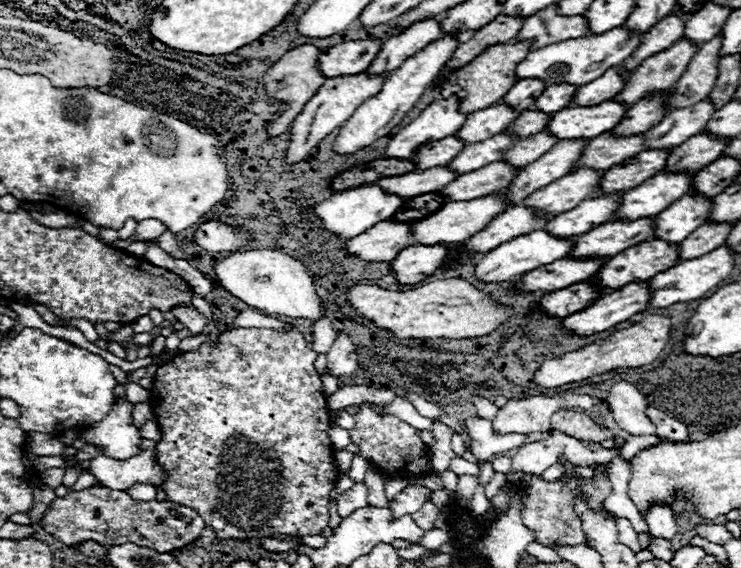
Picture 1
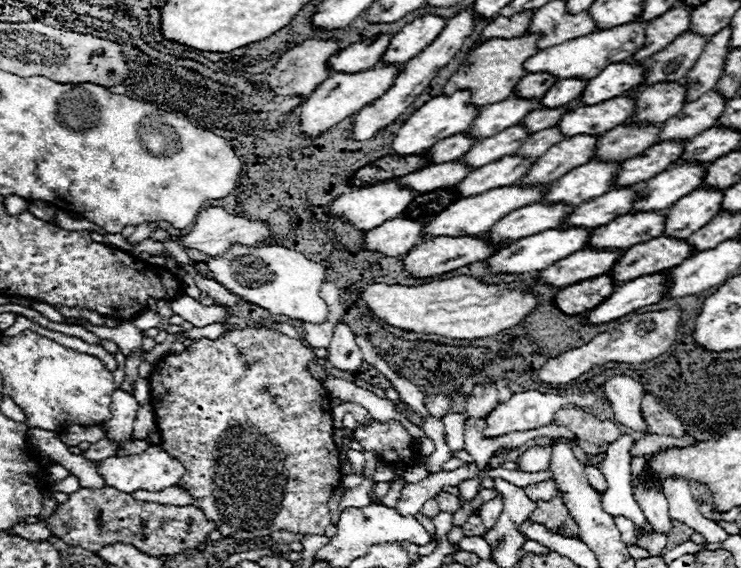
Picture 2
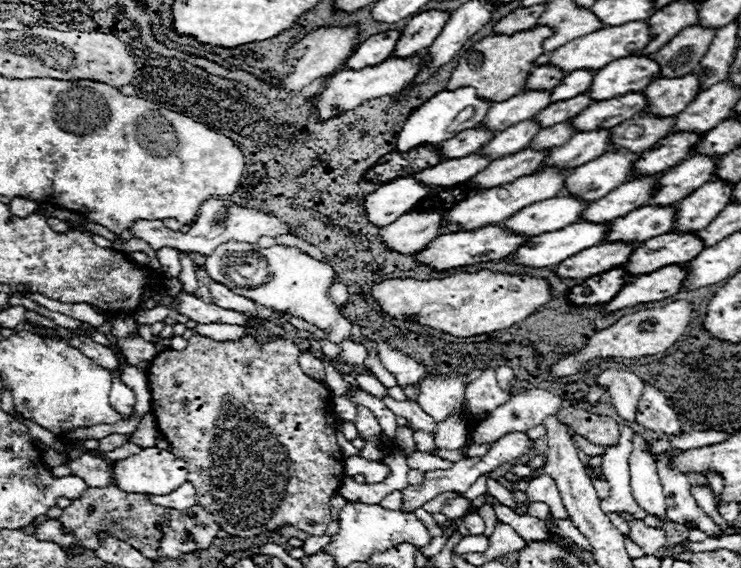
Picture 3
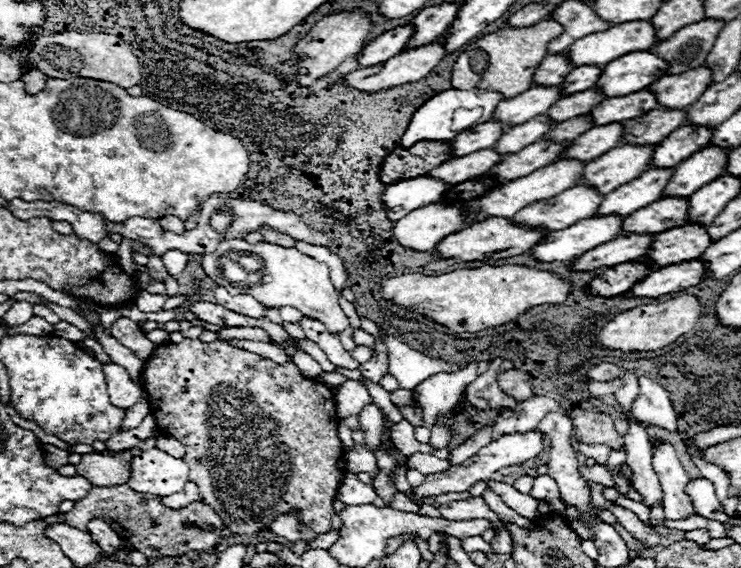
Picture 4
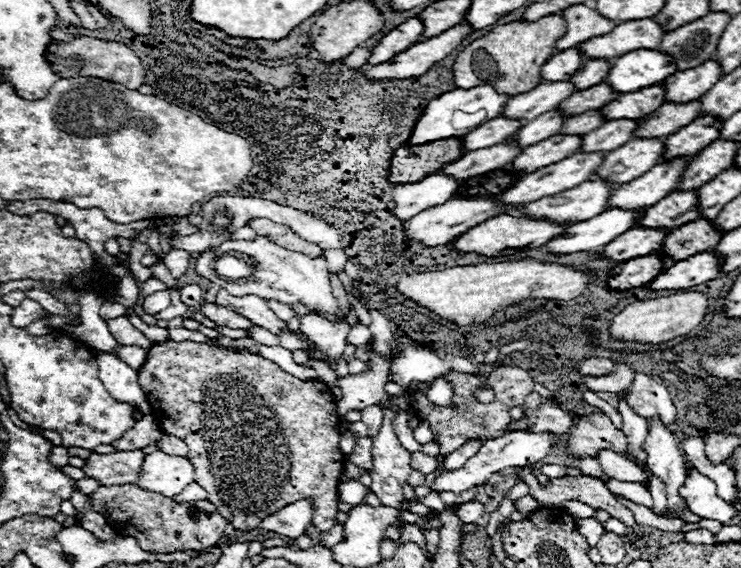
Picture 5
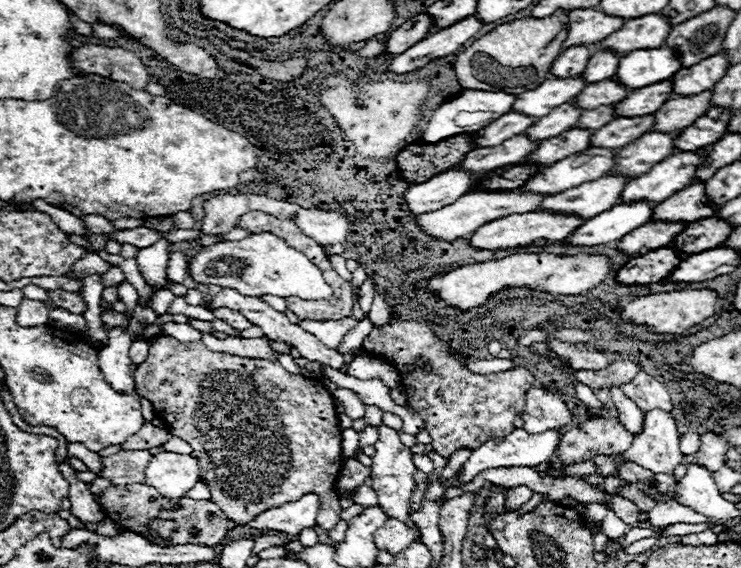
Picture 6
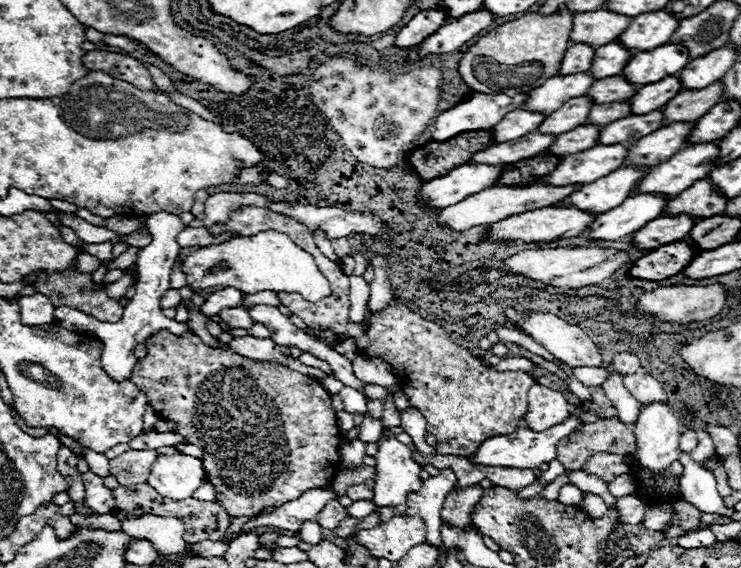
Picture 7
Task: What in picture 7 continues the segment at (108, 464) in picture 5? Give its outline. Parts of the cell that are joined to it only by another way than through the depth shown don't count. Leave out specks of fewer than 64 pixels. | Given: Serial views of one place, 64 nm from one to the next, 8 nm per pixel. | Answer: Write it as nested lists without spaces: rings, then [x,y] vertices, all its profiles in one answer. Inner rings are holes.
[[[128,450],[108,462],[110,476],[116,476],[116,480],[122,486],[142,484],[146,482],[150,474],[150,466],[154,464],[156,456],[158,454],[154,450]]]

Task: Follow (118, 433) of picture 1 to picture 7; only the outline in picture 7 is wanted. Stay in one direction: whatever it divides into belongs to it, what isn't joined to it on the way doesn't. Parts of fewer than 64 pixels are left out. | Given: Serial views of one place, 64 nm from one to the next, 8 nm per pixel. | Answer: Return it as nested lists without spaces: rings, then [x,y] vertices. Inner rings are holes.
[[[158,212],[158,214],[150,214],[146,218],[146,226],[150,230],[150,234],[154,234],[154,240],[140,248],[138,250],[138,260],[136,260],[136,266],[138,266],[138,284],[134,286],[136,288],[136,294],[134,298],[126,304],[124,308],[124,316],[120,322],[116,324],[110,324],[110,322],[100,322],[84,312],[78,312],[78,310],[72,310],[72,308],[66,308],[66,306],[60,306],[54,310],[54,324],[56,326],[62,326],[66,330],[74,330],[74,332],[84,332],[84,334],[94,334],[102,340],[104,344],[104,350],[102,350],[102,368],[106,370],[106,374],[110,374],[110,378],[114,378],[116,382],[122,382],[122,380],[130,380],[132,378],[132,368],[136,364],[136,358],[134,358],[134,346],[144,342],[146,338],[150,338],[152,334],[156,334],[158,330],[168,330],[170,334],[176,334],[176,336],[182,336],[182,334],[194,334],[192,328],[188,328],[188,324],[184,322],[176,322],[176,320],[170,320],[162,314],[160,306],[158,306],[158,300],[160,296],[170,290],[170,272],[172,272],[172,266],[174,266],[174,260],[178,258],[180,254],[180,246],[176,244],[176,236],[186,228],[178,216],[174,214],[166,214],[166,212]]]

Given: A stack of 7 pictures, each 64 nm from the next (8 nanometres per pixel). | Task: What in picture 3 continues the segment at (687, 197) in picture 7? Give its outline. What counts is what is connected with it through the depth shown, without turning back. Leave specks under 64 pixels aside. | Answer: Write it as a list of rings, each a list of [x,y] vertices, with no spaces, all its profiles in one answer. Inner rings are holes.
[[[642,206],[634,210],[634,214],[626,214],[626,218],[616,218],[610,222],[610,230],[606,232],[602,242],[632,242],[642,244],[654,236],[670,232],[674,226],[674,206]]]

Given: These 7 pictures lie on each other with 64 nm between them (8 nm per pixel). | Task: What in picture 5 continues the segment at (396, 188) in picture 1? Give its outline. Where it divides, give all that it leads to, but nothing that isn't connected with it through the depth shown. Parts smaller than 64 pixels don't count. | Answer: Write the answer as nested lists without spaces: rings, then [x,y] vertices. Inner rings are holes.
[[[498,144],[490,146],[490,150],[474,150],[474,154],[464,154],[458,162],[450,162],[450,166],[444,166],[438,172],[452,176],[454,180],[466,180],[510,164],[518,156],[518,152],[518,146]]]

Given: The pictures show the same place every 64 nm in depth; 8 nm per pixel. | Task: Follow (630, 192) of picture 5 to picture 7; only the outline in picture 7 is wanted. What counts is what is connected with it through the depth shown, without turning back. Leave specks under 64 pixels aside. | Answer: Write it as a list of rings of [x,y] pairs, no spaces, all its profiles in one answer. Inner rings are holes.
[[[706,142],[706,146],[686,146],[670,162],[654,166],[640,182],[634,186],[630,196],[636,194],[660,194],[660,196],[678,196],[690,188],[696,180],[702,180],[710,174],[714,158],[718,158],[716,142]]]

